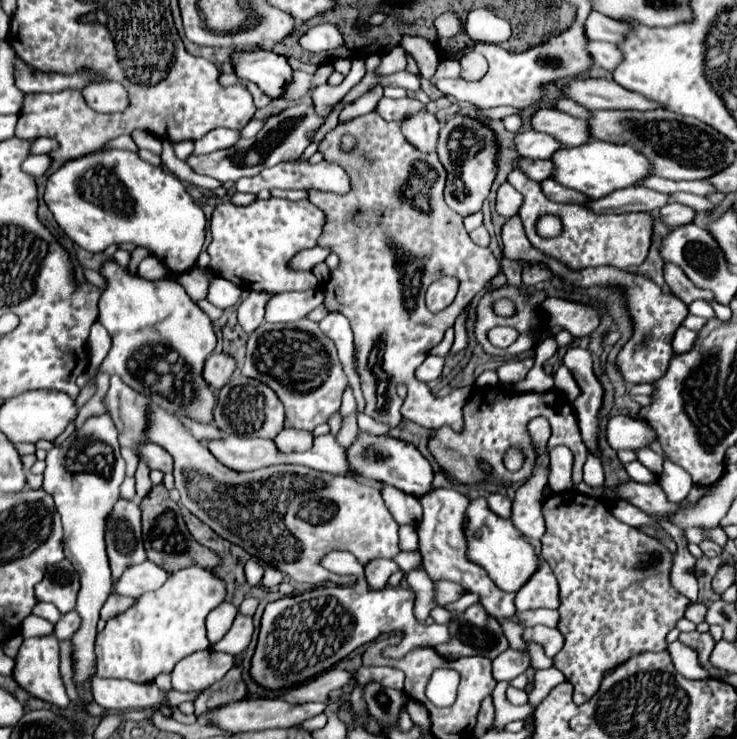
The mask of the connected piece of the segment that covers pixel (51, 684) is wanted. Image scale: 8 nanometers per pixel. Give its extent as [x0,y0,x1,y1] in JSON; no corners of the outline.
[15,634,69,708]

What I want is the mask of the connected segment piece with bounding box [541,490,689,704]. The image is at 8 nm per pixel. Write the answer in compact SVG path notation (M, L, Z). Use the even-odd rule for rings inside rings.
M575 490L551 494L543 504L543 516L547 532L541 538L541 554L559 582L561 620L557 628L565 638L553 666L573 684L575 704L583 704L615 666L645 650L665 650L665 636L683 618L689 600L671 584L673 554L669 548L619 522L599 500ZM601 628L609 628L611 634L599 634Z

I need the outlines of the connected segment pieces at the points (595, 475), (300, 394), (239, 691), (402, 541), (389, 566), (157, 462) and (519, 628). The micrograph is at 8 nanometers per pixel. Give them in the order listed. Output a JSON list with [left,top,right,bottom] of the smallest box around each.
[[583,454,605,488],[243,322,347,432],[195,666,247,716],[399,526,419,552],[365,558,399,588],[139,444,173,472],[501,620,528,652]]

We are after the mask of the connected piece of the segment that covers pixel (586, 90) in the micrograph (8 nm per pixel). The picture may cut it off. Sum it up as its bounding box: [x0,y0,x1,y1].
[567,78,661,111]

